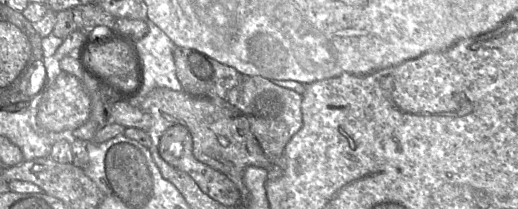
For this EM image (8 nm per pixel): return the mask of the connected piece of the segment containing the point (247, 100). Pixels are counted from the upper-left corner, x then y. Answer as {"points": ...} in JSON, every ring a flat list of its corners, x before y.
{"points":[[243,77,243,80,227,95,227,101,237,108,248,120,250,128,270,162,283,170,285,147,303,126,303,96,294,90,278,86,261,77]]}

